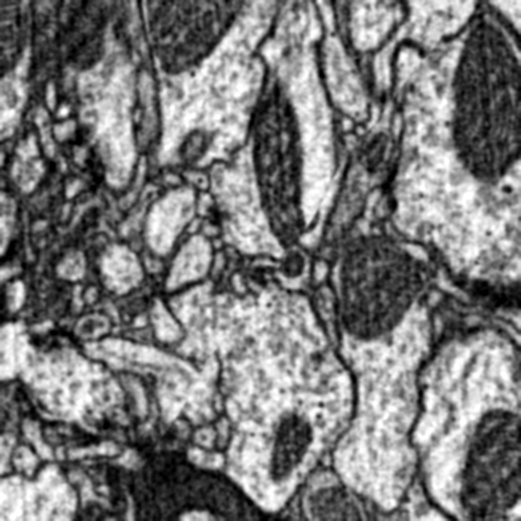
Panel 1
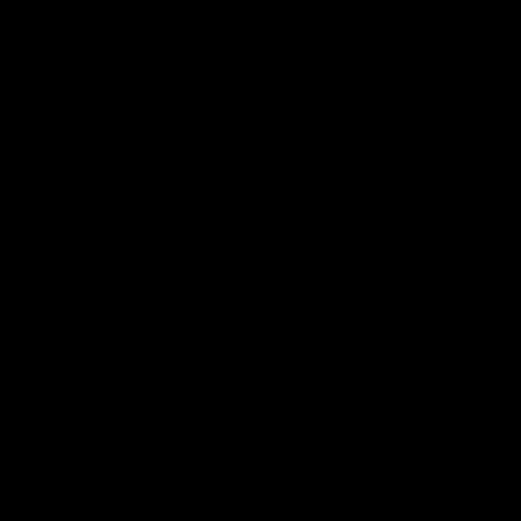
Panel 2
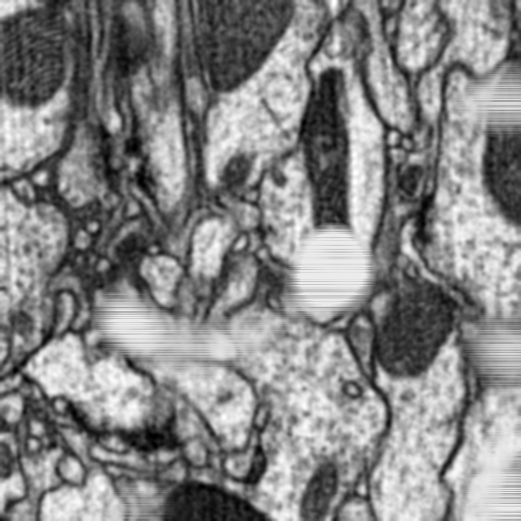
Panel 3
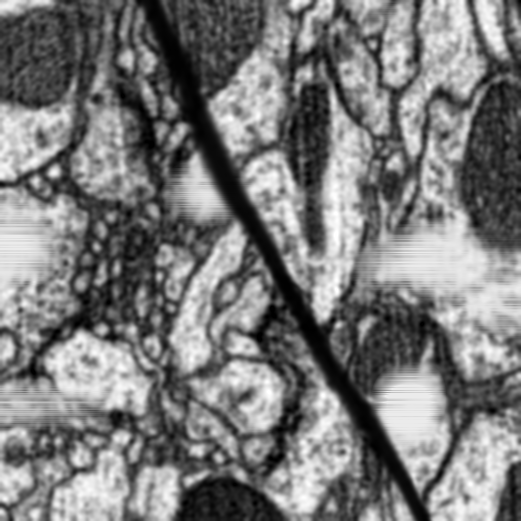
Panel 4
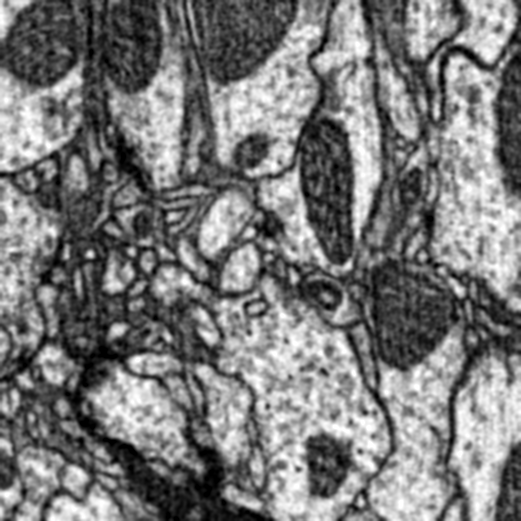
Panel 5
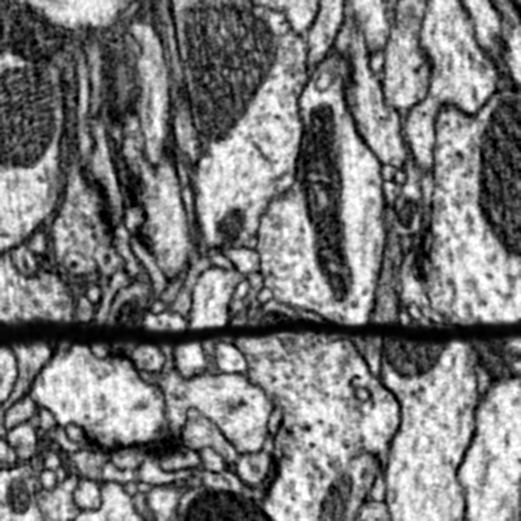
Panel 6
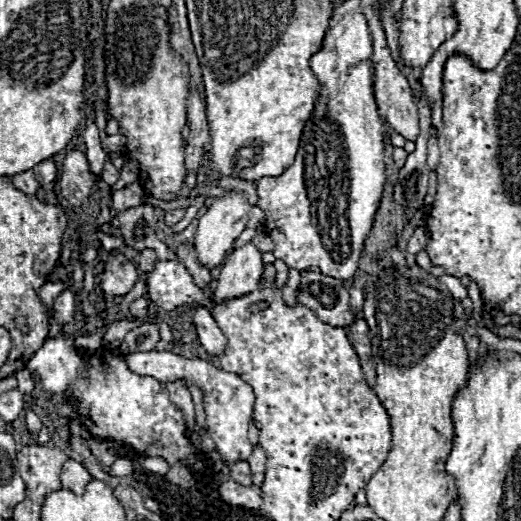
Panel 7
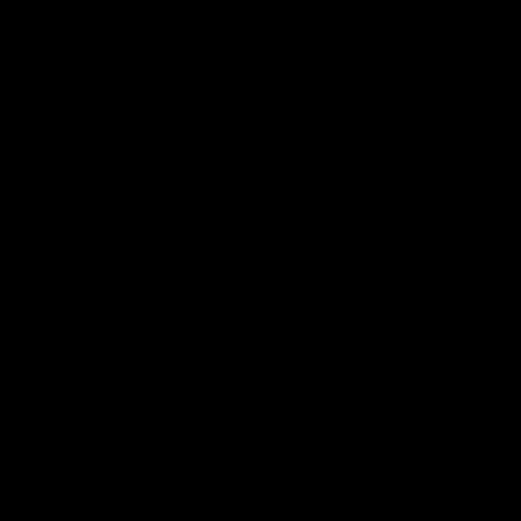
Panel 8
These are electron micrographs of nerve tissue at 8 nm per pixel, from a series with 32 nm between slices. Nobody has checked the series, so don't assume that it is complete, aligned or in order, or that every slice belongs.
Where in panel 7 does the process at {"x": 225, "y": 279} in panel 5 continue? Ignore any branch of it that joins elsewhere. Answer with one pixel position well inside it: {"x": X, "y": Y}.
{"x": 241, "y": 275}

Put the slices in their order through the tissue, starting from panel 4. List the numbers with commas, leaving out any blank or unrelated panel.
4, 6, 3, 1, 7, 5

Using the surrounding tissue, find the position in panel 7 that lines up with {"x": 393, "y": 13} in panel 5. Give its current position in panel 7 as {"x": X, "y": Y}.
{"x": 393, "y": 13}

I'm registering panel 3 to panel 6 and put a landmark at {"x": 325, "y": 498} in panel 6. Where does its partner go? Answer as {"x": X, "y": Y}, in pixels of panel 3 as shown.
{"x": 308, "y": 489}

